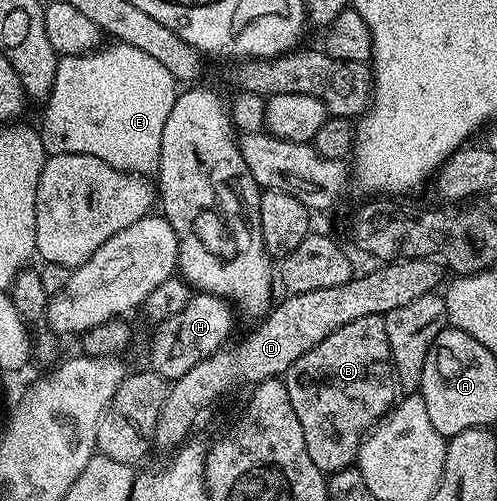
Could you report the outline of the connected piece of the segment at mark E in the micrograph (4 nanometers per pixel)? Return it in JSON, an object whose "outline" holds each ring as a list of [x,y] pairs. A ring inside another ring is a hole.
{"outline":[[[120,43],[98,48],[84,56],[62,56],[55,83],[44,102],[45,118],[39,124],[46,154],[95,155],[124,173],[156,174],[161,158],[163,123],[171,115],[179,92],[171,71],[151,59],[147,51]]]}

